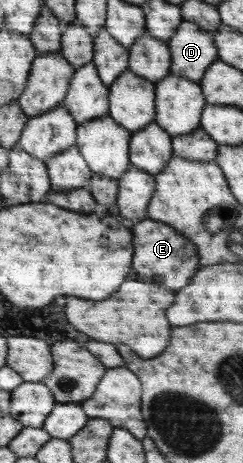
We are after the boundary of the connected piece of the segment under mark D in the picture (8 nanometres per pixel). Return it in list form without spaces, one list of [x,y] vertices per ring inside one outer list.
[[[183,21],[167,42],[171,51],[170,73],[200,83],[207,67],[218,59],[214,36],[191,21]]]

